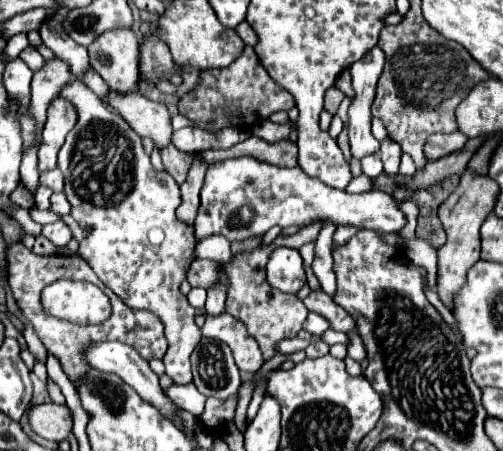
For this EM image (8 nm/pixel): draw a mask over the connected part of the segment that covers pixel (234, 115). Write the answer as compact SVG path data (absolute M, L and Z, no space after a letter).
M246 47L242 55L222 69L208 69L202 73L202 83L194 91L182 95L180 113L196 121L200 129L218 131L222 127L250 127L260 119L268 119L276 111L290 111L294 107L292 95L278 87L266 69L260 65L252 47Z

